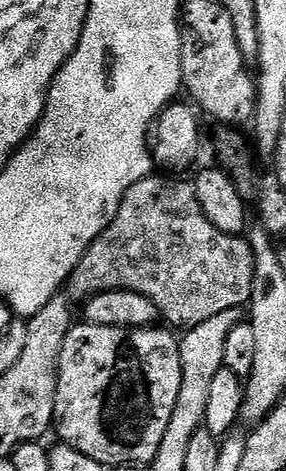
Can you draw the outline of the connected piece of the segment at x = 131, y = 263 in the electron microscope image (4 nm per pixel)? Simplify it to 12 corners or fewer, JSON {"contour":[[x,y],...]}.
{"contour":[[189,181],[128,188],[70,273],[171,327],[249,303],[254,252]]}

